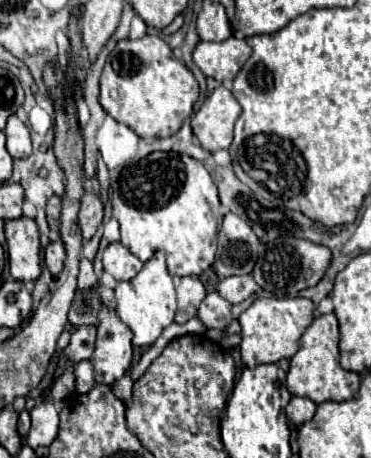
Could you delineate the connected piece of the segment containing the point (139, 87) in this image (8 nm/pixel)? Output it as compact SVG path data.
M150 34L140 40L120 40L100 76L100 104L104 112L132 128L140 138L166 138L178 132L182 122L190 118L198 96L194 74L172 54L162 38Z

